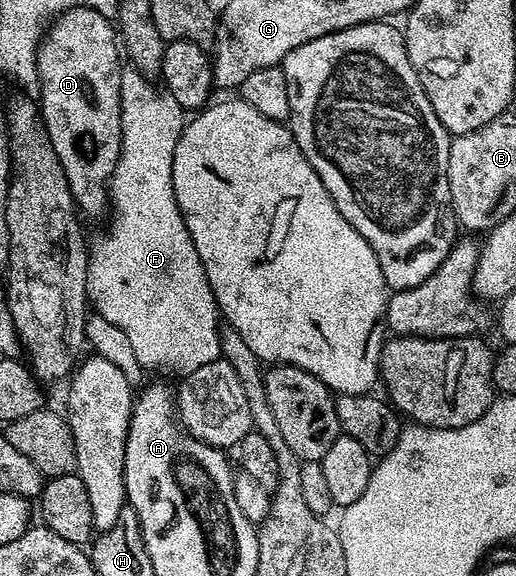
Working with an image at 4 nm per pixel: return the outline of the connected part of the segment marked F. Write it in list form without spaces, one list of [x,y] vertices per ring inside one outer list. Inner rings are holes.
[[[131,65],[125,66],[120,72],[122,141],[118,165],[110,180],[112,224],[96,244],[91,244],[86,293],[91,310],[106,317],[110,325],[118,325],[118,329],[126,333],[134,349],[134,357],[138,357],[141,367],[149,372],[159,367],[169,367],[172,371],[180,371],[181,376],[186,376],[194,369],[221,358],[222,316],[210,289],[206,269],[198,257],[198,249],[194,249],[194,241],[174,197],[174,149],[186,126],[186,112],[167,90],[159,86],[151,87],[148,83],[151,83],[149,76]]]

